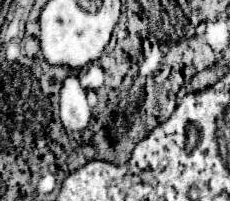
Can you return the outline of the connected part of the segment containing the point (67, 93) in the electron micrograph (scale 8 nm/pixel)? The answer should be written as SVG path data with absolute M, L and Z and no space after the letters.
M69 74L61 88L61 122L65 130L83 130L91 118L91 106L87 104L85 90L75 74Z

